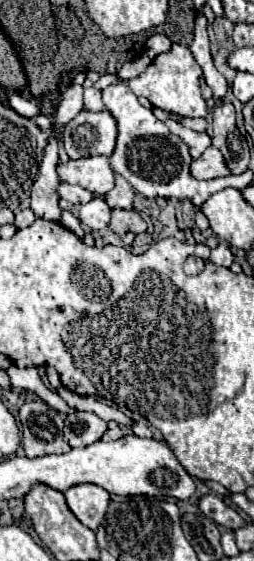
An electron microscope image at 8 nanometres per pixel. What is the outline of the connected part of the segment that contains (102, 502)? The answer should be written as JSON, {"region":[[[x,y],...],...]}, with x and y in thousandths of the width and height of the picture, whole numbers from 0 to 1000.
{"region":[[[315,861],[260,872],[252,886],[299,925],[346,943],[378,947],[425,907],[425,893],[433,893],[425,875],[370,861]]]}

